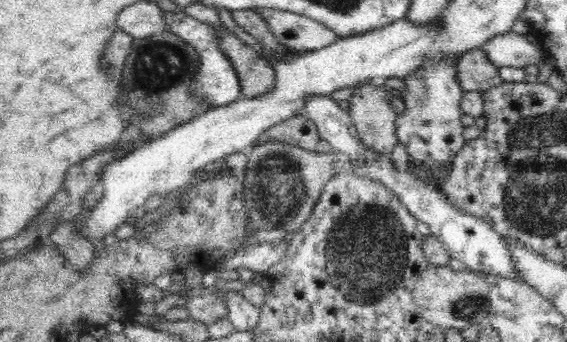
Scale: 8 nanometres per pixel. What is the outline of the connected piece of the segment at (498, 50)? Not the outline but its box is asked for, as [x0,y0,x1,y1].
[480,31,547,68]

